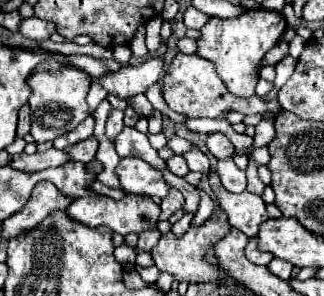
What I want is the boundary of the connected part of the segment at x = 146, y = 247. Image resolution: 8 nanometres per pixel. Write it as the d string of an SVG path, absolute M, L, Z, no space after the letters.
M154 229L150 233L140 233L138 243L134 247L136 249L136 255L142 253L142 251L152 251L152 247L158 243L158 239L160 239L160 231L158 229Z

